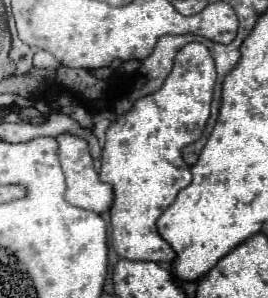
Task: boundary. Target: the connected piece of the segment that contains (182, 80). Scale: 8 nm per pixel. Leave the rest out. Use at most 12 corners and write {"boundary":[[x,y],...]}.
{"boundary":[[189,43],[107,129],[113,249],[171,263],[155,221],[191,183],[217,71]]}

